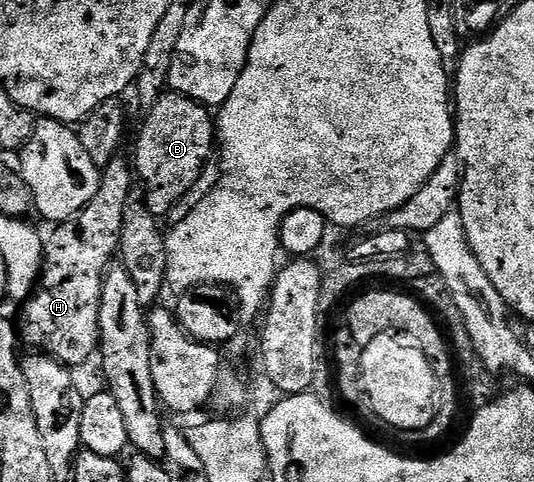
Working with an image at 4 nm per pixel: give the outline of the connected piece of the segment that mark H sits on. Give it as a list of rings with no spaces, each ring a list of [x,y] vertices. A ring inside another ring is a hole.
[[[120,155],[110,161],[108,165],[102,166],[101,169],[101,180],[99,183],[99,190],[97,195],[93,195],[93,199],[88,205],[83,208],[76,217],[71,217],[68,221],[56,224],[55,229],[45,241],[45,252],[43,254],[43,272],[39,278],[39,284],[34,293],[27,298],[25,304],[22,306],[23,309],[23,329],[21,325],[21,337],[28,341],[32,345],[32,350],[42,351],[44,354],[50,355],[57,361],[62,361],[64,365],[68,367],[76,367],[75,365],[83,365],[91,356],[96,356],[97,350],[99,349],[99,316],[101,315],[101,297],[103,295],[103,278],[109,268],[109,266],[116,260],[119,251],[119,240],[123,234],[123,216],[127,211],[127,203],[132,200],[133,193],[131,193],[131,177],[133,181],[133,169],[129,164],[128,158]]]

